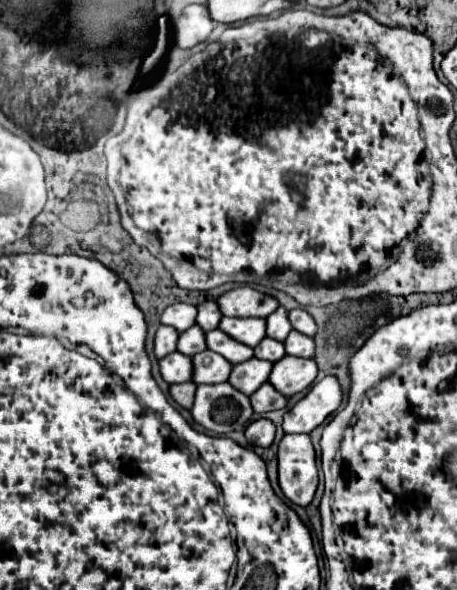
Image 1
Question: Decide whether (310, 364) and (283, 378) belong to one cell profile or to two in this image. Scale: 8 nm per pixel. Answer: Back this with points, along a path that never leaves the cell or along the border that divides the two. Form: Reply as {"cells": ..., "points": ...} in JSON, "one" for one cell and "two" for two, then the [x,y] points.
{"cells":"one","points":[[294,377]]}

